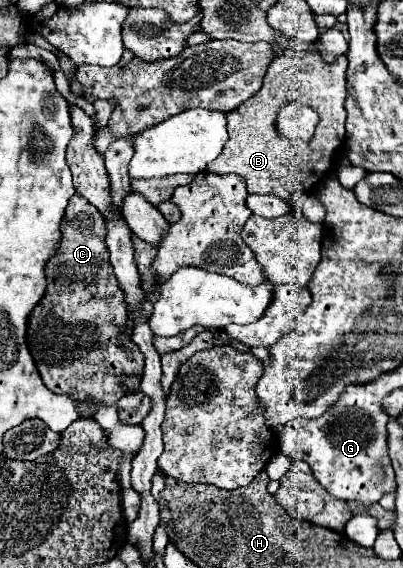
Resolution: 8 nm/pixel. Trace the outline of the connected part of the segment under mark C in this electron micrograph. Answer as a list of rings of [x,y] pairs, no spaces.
[[[80,195],[68,201],[58,251],[46,263],[46,281],[46,293],[28,321],[26,343],[46,387],[74,397],[82,417],[90,417],[94,405],[114,405],[126,395],[118,385],[122,373],[144,375],[144,353],[122,333],[126,305],[108,261],[106,219]]]

